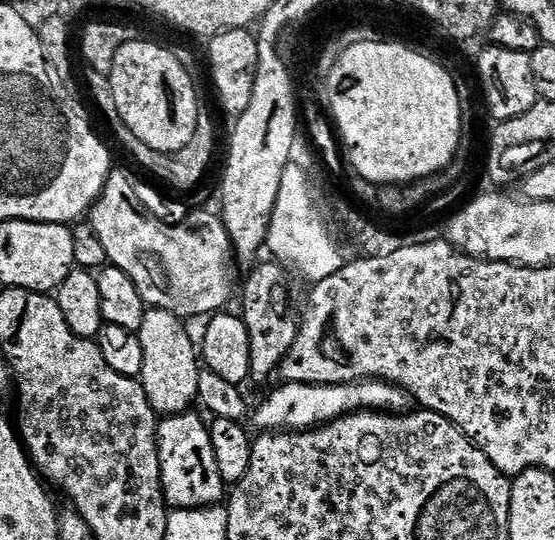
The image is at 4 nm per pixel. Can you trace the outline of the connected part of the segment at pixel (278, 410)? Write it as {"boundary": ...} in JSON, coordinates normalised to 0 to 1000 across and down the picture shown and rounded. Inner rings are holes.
{"boundary":[[[685,706],[605,713],[514,709],[465,757],[463,783],[470,794],[512,794],[515,800],[533,802],[569,794],[618,769],[652,757],[723,765],[739,752],[739,746],[737,733],[723,719]]]}

